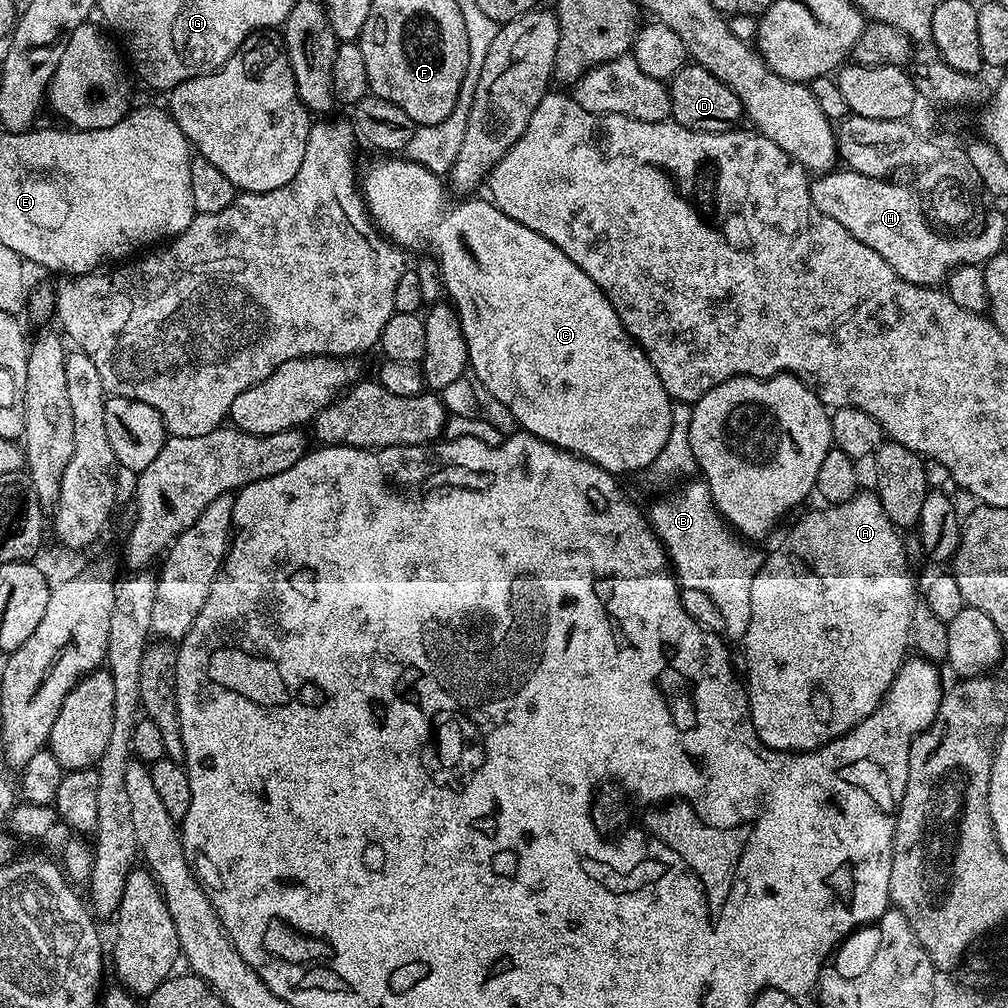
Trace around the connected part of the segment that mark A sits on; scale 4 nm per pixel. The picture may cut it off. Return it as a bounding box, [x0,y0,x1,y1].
[742,490,918,752]

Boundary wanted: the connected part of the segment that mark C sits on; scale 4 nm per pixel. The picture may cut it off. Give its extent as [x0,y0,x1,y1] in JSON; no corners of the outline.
[362,158,673,474]

